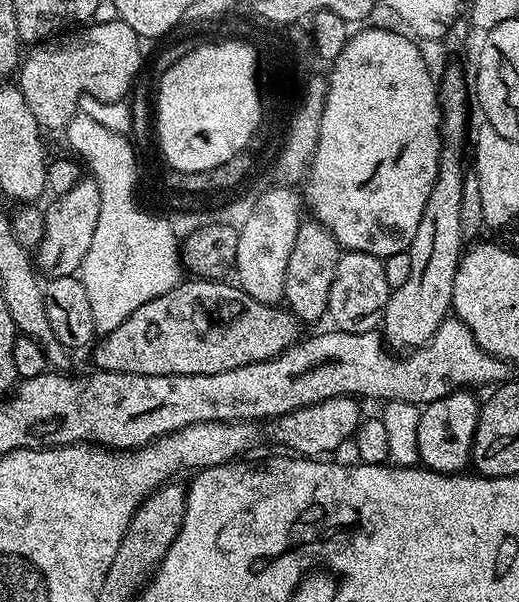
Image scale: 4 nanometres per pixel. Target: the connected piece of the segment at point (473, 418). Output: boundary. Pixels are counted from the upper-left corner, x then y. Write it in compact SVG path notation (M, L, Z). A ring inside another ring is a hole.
M454 390L449 392L447 395L442 397L442 399L436 399L435 402L425 405L425 408L421 411L421 416L419 420L418 426L418 448L420 454L421 463L431 469L433 472L444 472L448 475L461 473L471 461L471 452L472 452L472 444L473 444L473 435L476 433L477 428L477 418L479 416L479 399L475 399L475 396L471 391L468 390Z

